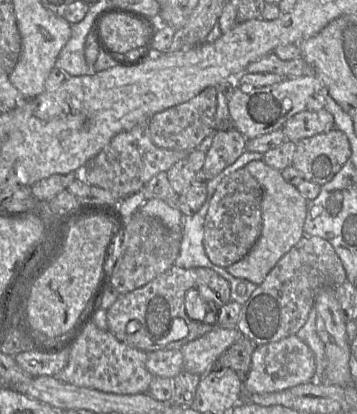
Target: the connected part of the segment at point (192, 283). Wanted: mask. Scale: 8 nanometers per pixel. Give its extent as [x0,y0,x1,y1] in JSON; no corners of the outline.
[106,265,231,352]

